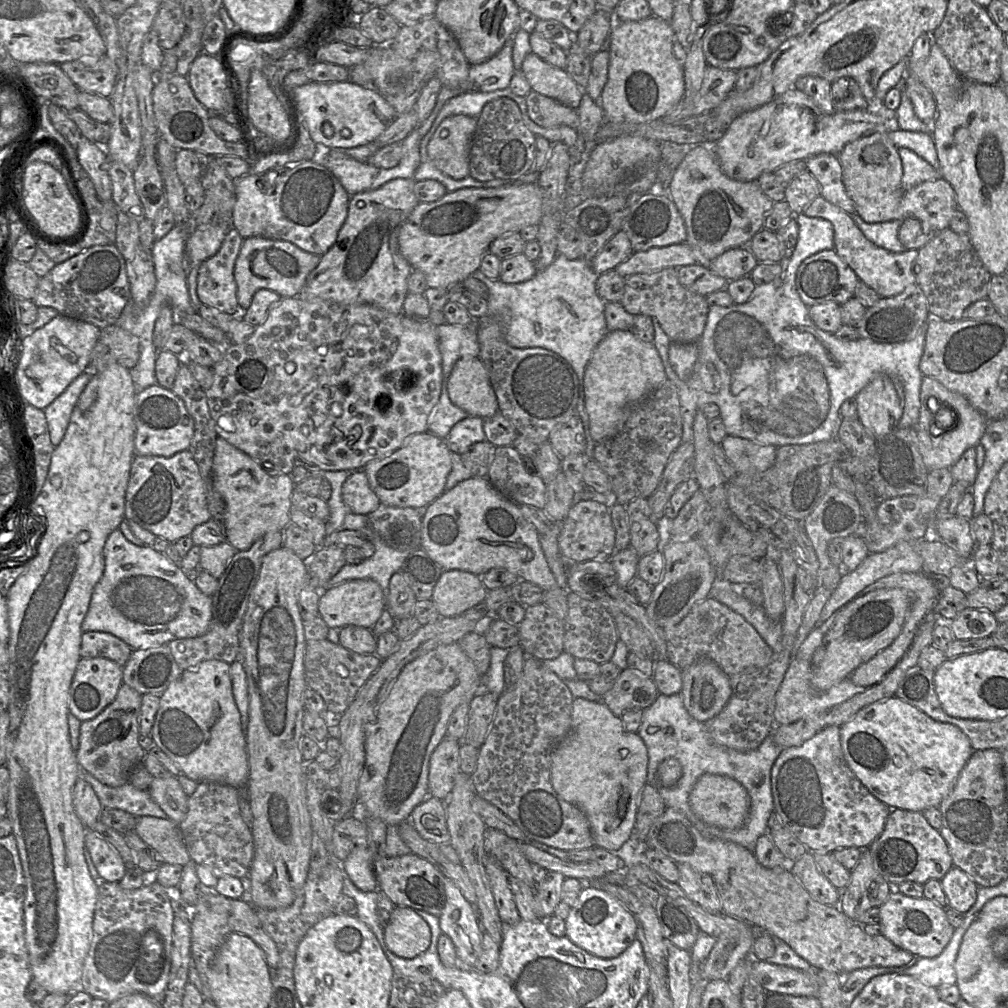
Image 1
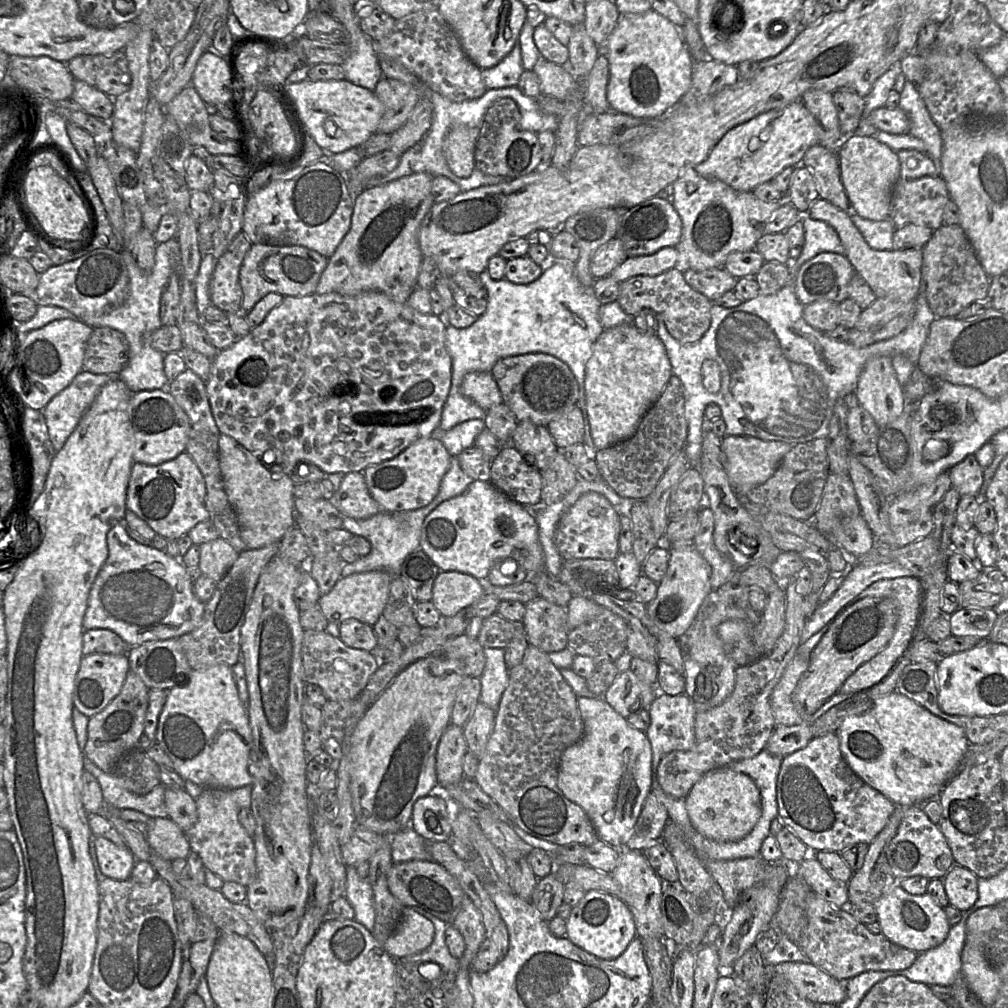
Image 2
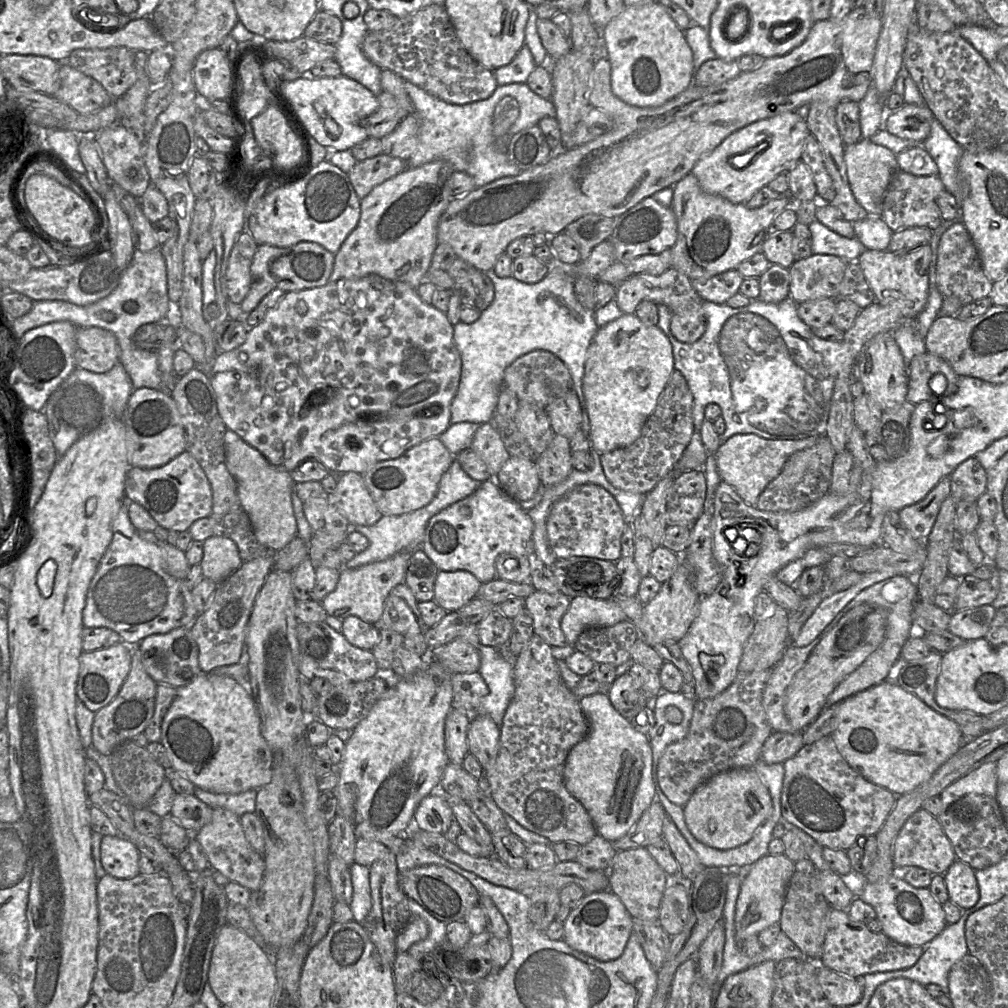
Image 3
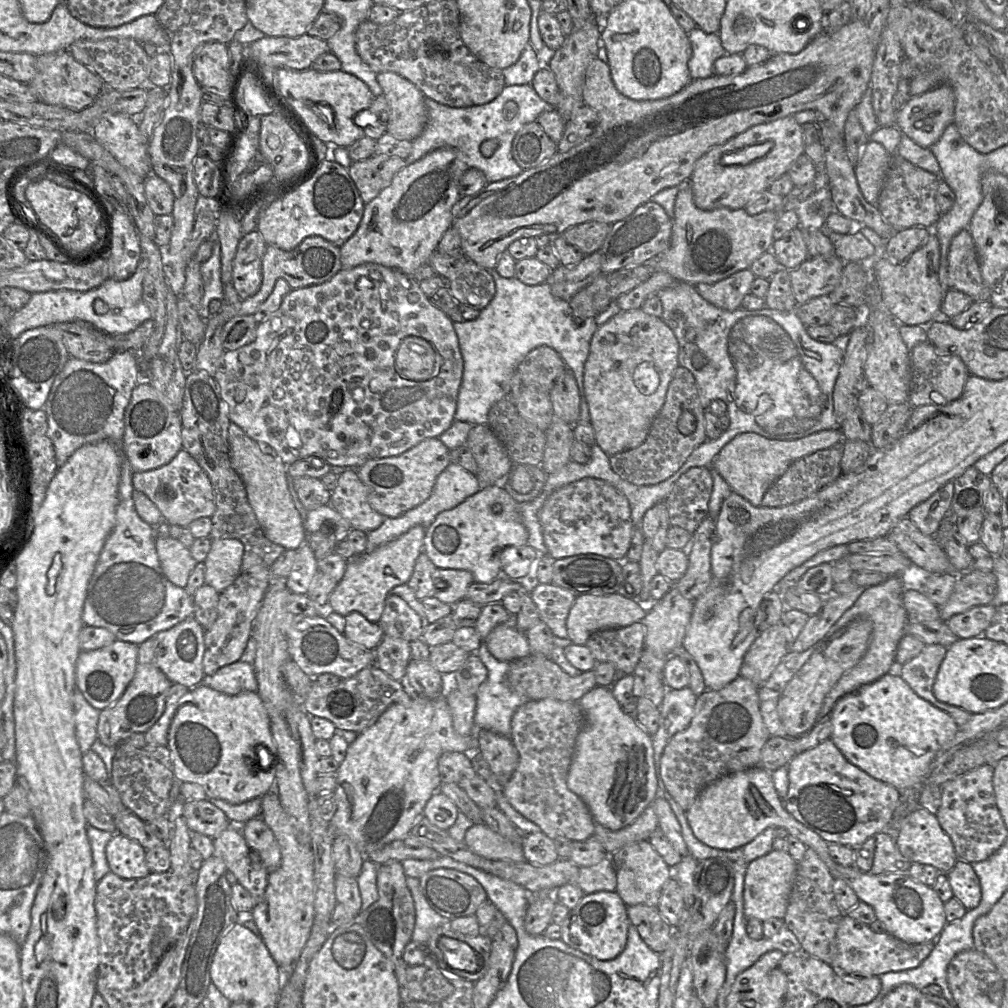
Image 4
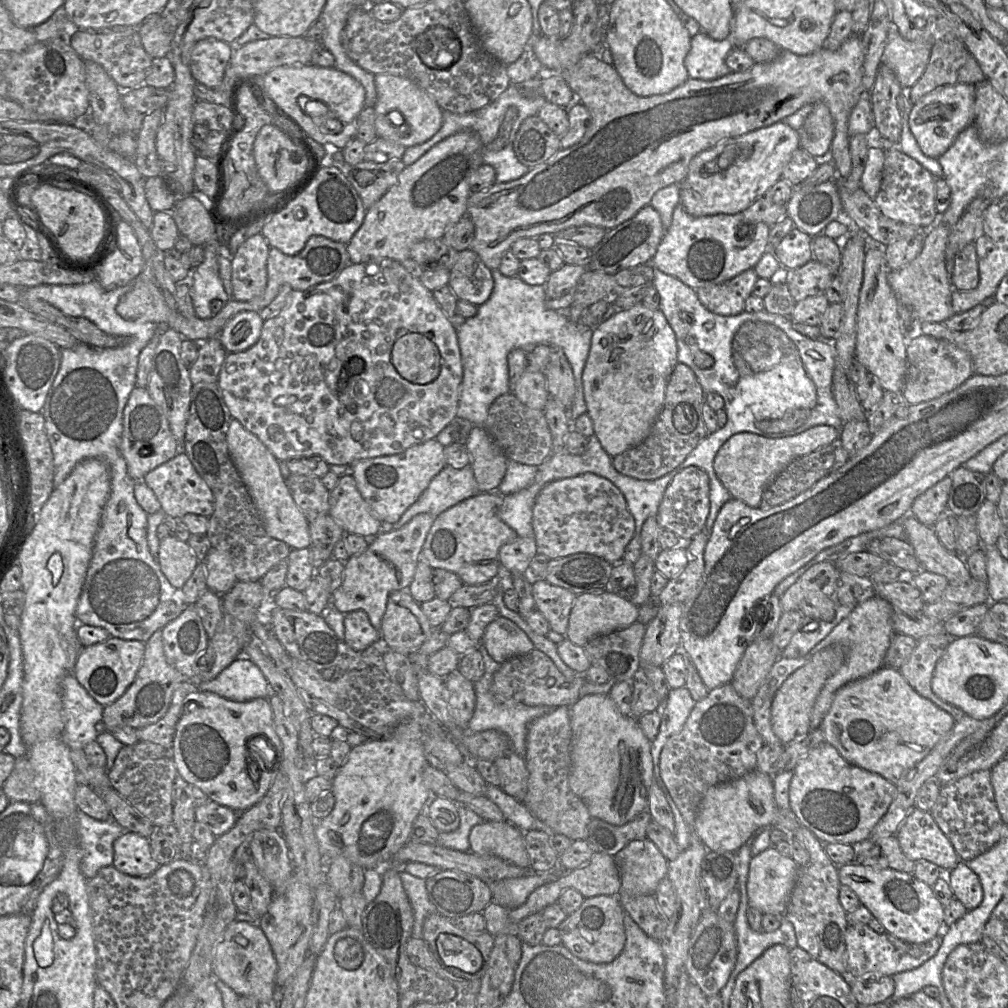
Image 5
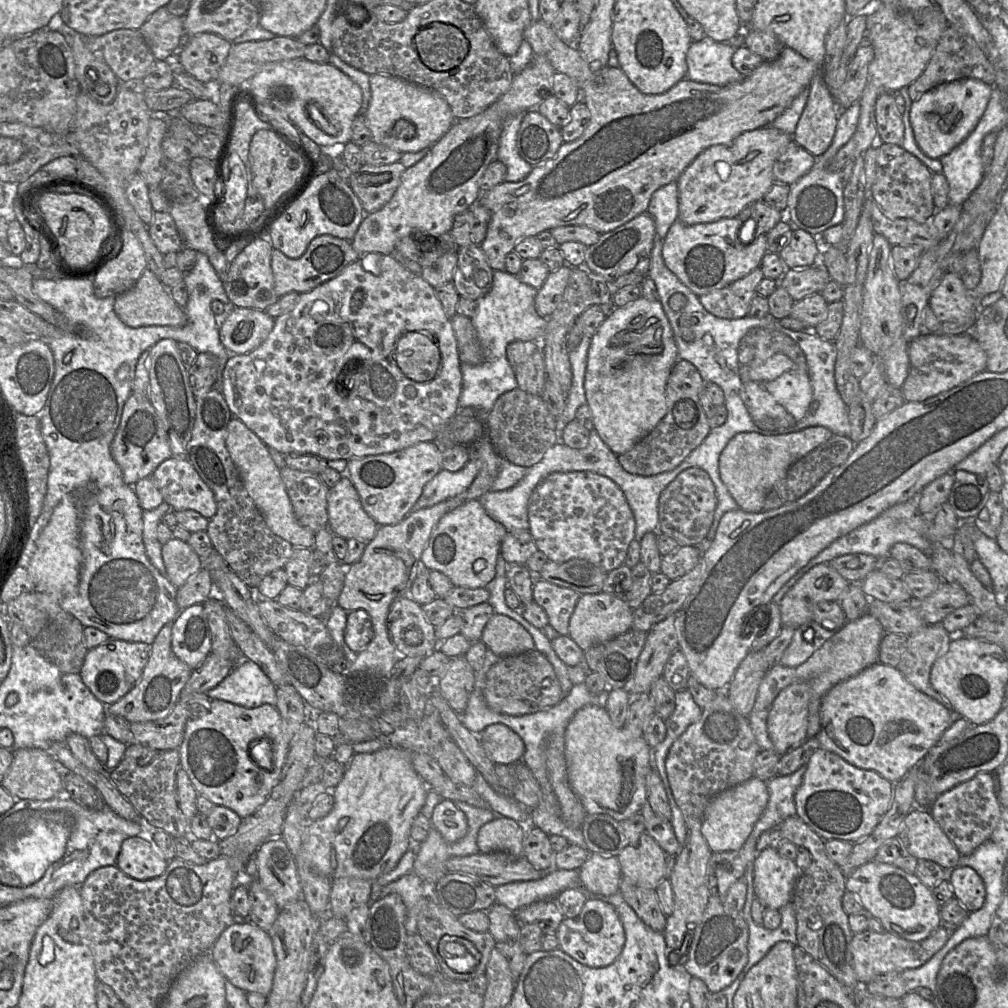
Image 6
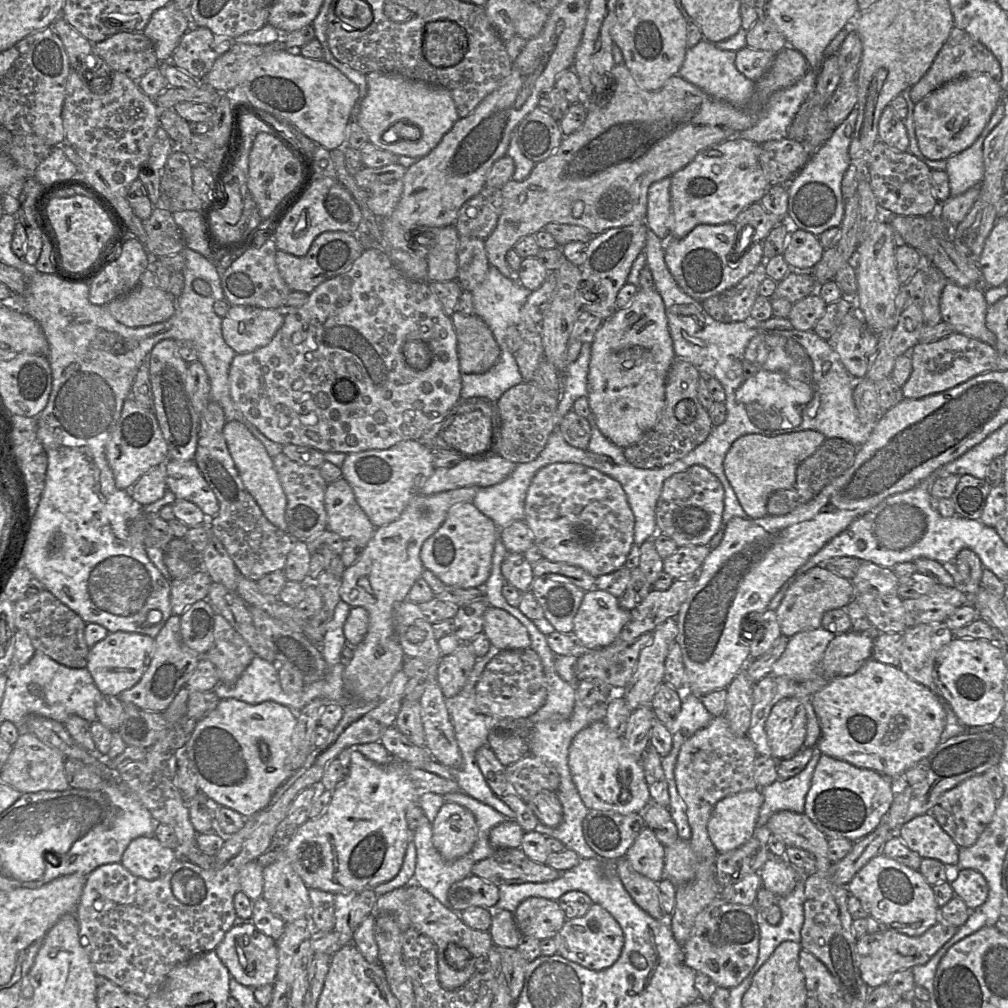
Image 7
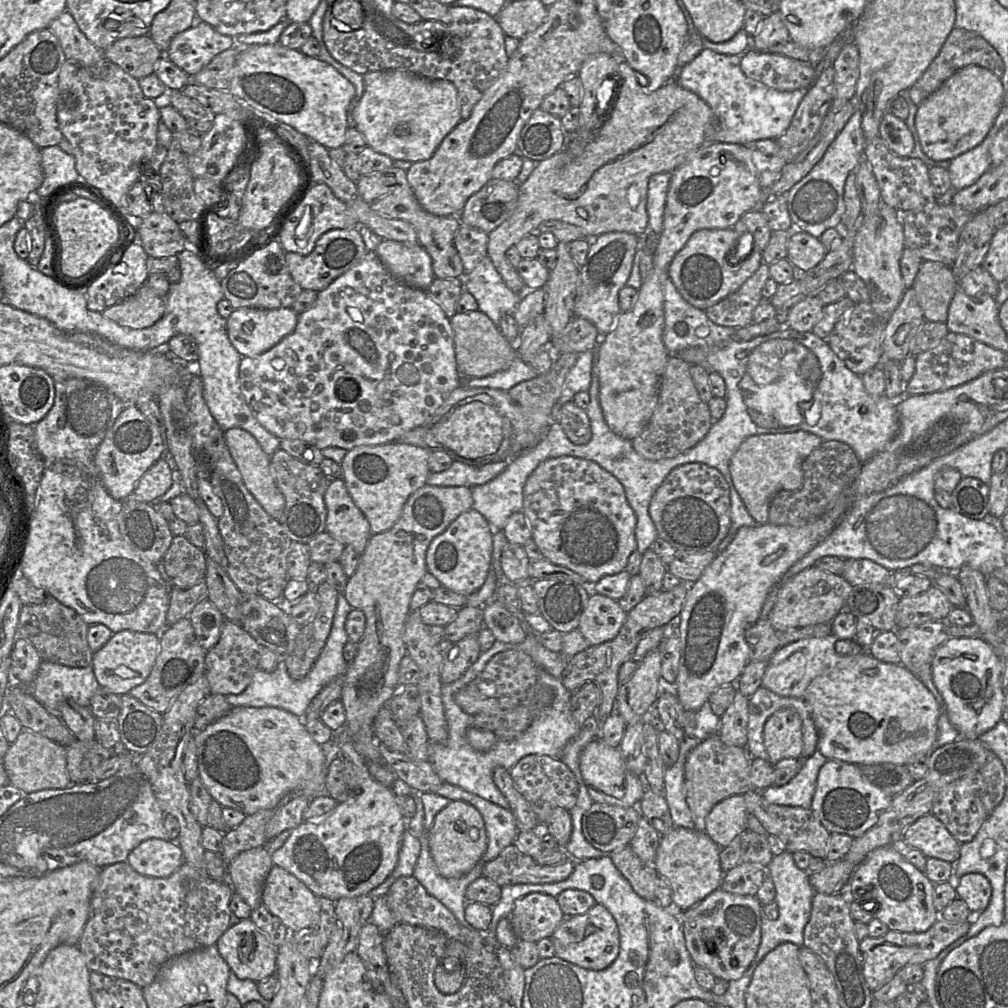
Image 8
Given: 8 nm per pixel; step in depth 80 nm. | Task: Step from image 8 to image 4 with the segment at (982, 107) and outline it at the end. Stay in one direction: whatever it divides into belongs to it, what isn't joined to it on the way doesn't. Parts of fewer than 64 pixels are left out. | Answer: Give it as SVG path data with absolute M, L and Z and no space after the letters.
M942 84L930 91L911 96L901 109L896 112L895 126L902 134L916 144L930 148L943 134L945 128L952 124L955 110L955 96L948 84Z

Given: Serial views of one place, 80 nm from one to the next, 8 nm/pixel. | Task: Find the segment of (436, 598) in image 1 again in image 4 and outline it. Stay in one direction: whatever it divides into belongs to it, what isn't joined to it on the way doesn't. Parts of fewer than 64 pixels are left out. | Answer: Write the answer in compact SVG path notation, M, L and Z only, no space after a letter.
M437 568L433 574L433 580L434 597L449 605L455 605L465 599L468 587L474 583L471 572L449 568Z

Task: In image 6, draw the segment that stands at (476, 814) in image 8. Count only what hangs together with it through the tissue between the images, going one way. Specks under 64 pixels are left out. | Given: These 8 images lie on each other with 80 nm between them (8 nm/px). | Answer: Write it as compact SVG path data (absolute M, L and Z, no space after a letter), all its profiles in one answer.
M442 799L435 806L430 821L443 839L449 843L462 839L468 830L465 814L450 799Z

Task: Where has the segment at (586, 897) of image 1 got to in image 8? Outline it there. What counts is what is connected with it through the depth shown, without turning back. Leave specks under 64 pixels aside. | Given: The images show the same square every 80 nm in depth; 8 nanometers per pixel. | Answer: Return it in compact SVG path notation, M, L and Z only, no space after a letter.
M595 904L583 915L565 917L550 937L555 956L588 970L604 970L618 957L620 948L619 930L610 912Z

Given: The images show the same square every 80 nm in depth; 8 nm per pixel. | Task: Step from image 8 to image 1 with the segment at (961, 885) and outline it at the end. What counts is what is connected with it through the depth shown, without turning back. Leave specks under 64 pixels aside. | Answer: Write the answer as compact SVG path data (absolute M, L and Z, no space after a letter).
M951 867L940 882L948 908L965 914L976 902L978 886L960 868Z

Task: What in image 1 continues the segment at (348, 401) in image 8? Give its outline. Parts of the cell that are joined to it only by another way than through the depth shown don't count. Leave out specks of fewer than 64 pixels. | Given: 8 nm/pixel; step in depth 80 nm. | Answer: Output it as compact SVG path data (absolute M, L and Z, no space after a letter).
M302 297L281 298L245 342L223 345L222 358L212 370L213 383L205 392L217 435L255 460L260 458L270 460L278 471L289 475L297 462L311 463L320 471L364 470L370 461L391 455L411 435L428 431L428 417L439 401L443 383L442 357L436 325L428 318L411 317L403 312L392 314L370 304L344 305Z

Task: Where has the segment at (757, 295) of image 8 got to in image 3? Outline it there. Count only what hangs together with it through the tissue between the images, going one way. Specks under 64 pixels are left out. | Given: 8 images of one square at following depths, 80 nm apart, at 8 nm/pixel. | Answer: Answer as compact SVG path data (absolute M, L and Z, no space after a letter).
M728 270L710 278L693 279L691 284L704 301L726 304L739 292L743 280L737 270Z

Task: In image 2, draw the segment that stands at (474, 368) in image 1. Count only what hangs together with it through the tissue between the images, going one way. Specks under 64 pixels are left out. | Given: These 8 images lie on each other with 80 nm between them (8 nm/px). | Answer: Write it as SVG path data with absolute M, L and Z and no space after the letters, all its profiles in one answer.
M490 372L467 373L461 384L461 392L486 411L503 402L499 387Z

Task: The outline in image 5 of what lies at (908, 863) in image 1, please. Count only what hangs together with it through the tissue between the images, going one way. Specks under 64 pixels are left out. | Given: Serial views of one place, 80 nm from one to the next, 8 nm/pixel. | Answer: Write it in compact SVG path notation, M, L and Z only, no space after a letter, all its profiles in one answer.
M913 808L898 829L896 837L904 854L914 862L925 860L942 870L952 870L960 861L931 811Z

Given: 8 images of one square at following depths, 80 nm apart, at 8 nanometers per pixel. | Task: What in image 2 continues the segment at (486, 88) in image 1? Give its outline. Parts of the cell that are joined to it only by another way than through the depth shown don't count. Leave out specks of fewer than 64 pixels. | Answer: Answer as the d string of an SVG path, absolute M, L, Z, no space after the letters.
M517 39L512 50L499 63L481 70L481 76L487 89L497 89L517 86L523 71L520 44Z

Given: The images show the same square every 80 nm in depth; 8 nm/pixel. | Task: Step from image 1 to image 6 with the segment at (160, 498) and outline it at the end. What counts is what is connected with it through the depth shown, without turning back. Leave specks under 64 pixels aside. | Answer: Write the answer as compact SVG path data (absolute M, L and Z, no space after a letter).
M187 458L164 460L152 478L172 511L194 510L208 520L215 515L214 494Z

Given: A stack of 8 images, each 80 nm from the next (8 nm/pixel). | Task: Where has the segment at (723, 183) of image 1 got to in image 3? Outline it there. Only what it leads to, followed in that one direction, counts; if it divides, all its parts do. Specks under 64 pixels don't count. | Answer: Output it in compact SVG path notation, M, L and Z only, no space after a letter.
M688 174L682 180L677 182L674 185L674 193L673 193L673 204L672 204L672 211L676 217L677 221L677 239L675 245L670 249L671 250L671 267L675 268L679 272L685 274L690 280L693 279L701 279L701 278L710 278L712 276L721 274L728 270L736 270L738 265L741 264L743 261L747 260L748 258L752 257L754 254L758 252L762 252L762 246L765 240L770 236L770 227L775 220L775 218L782 213L786 209L793 209L796 206L796 203L801 203L796 200L790 193L783 194L780 198L776 200L770 201L768 204L765 204L759 208L749 208L746 204L740 203L735 204L730 202L729 200L713 194L708 194L704 192L697 180L697 178L692 174Z

